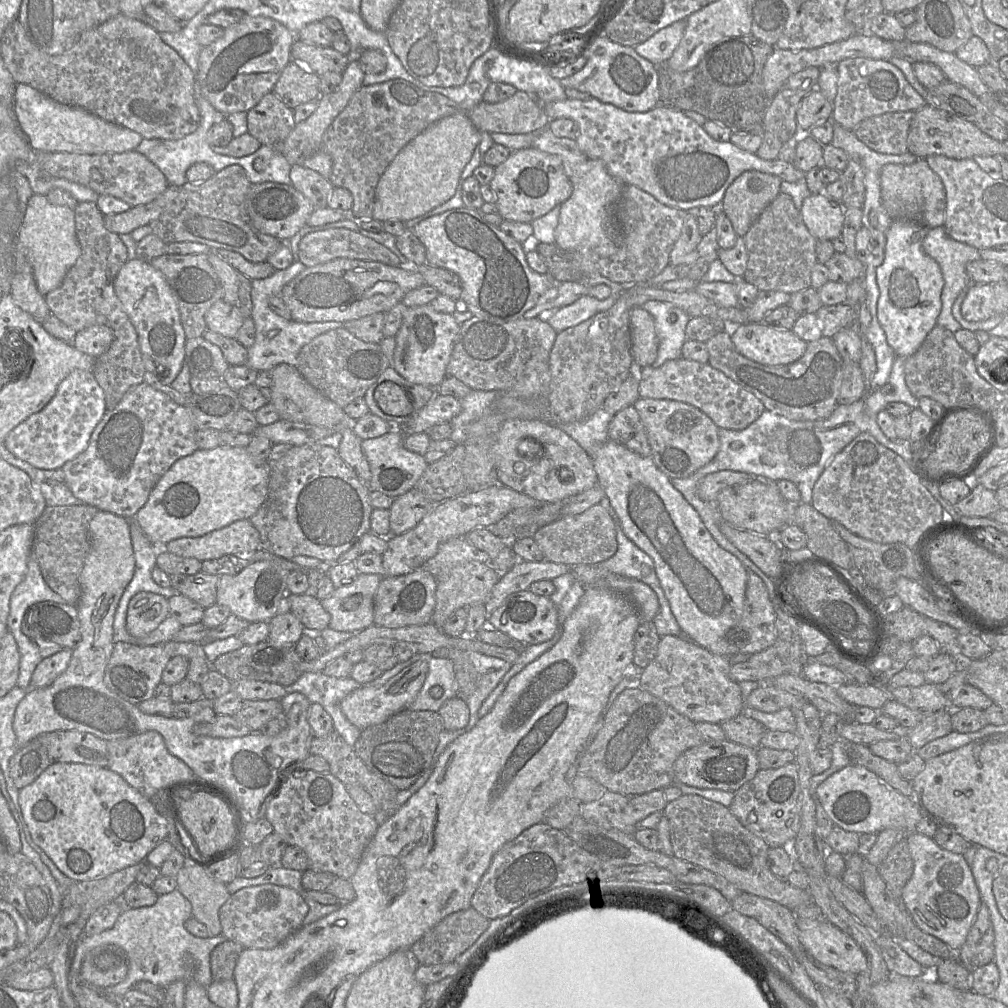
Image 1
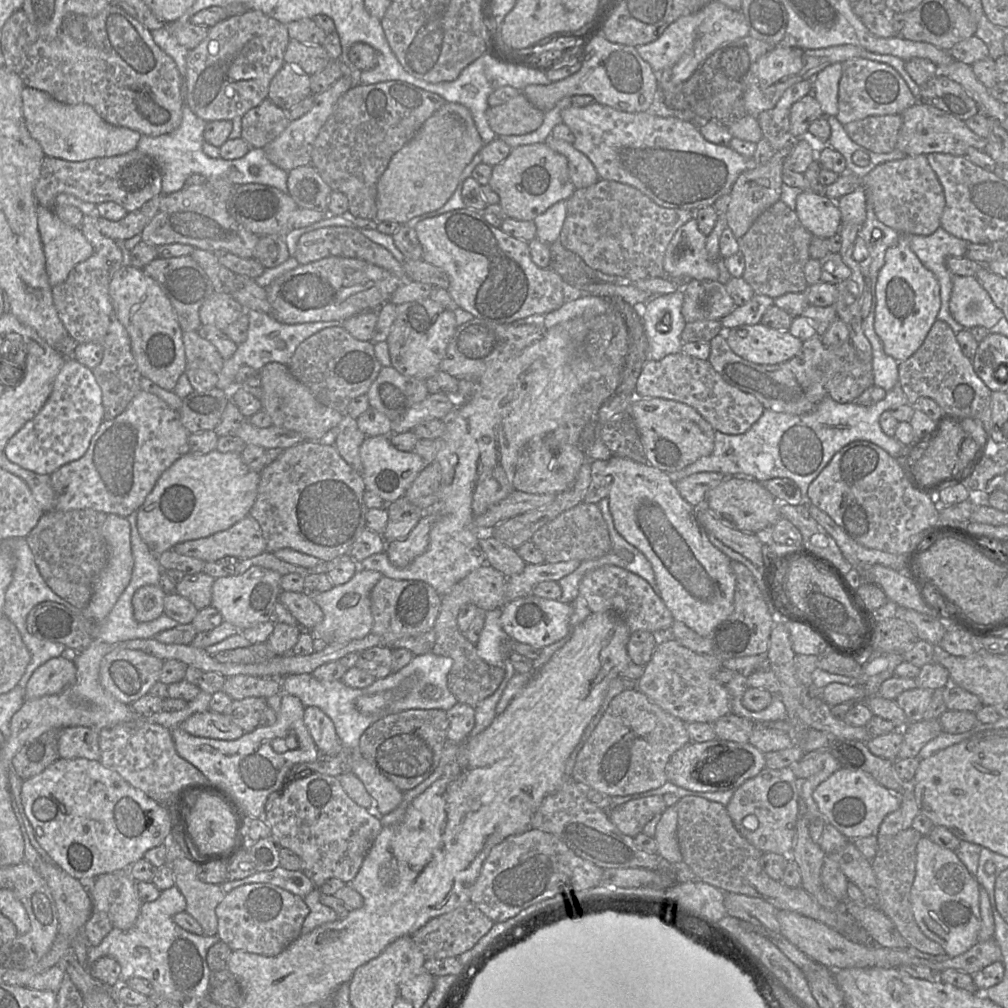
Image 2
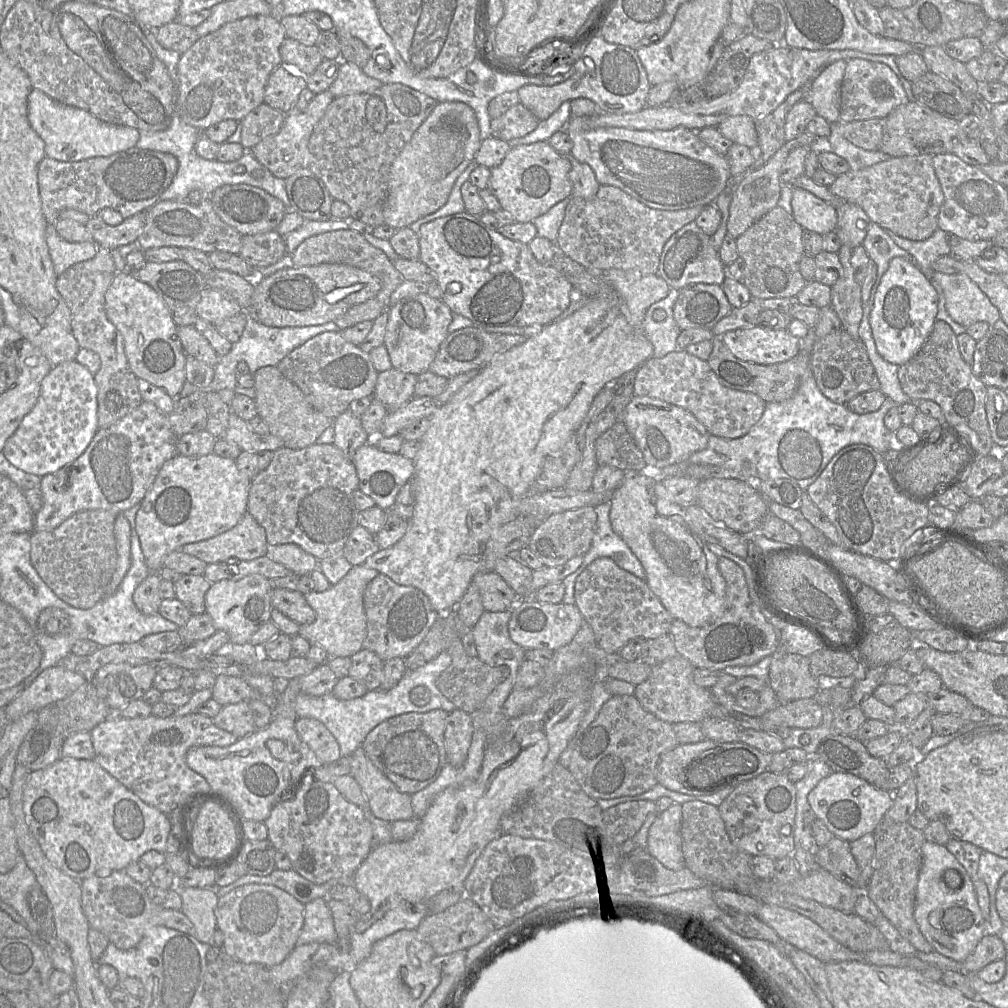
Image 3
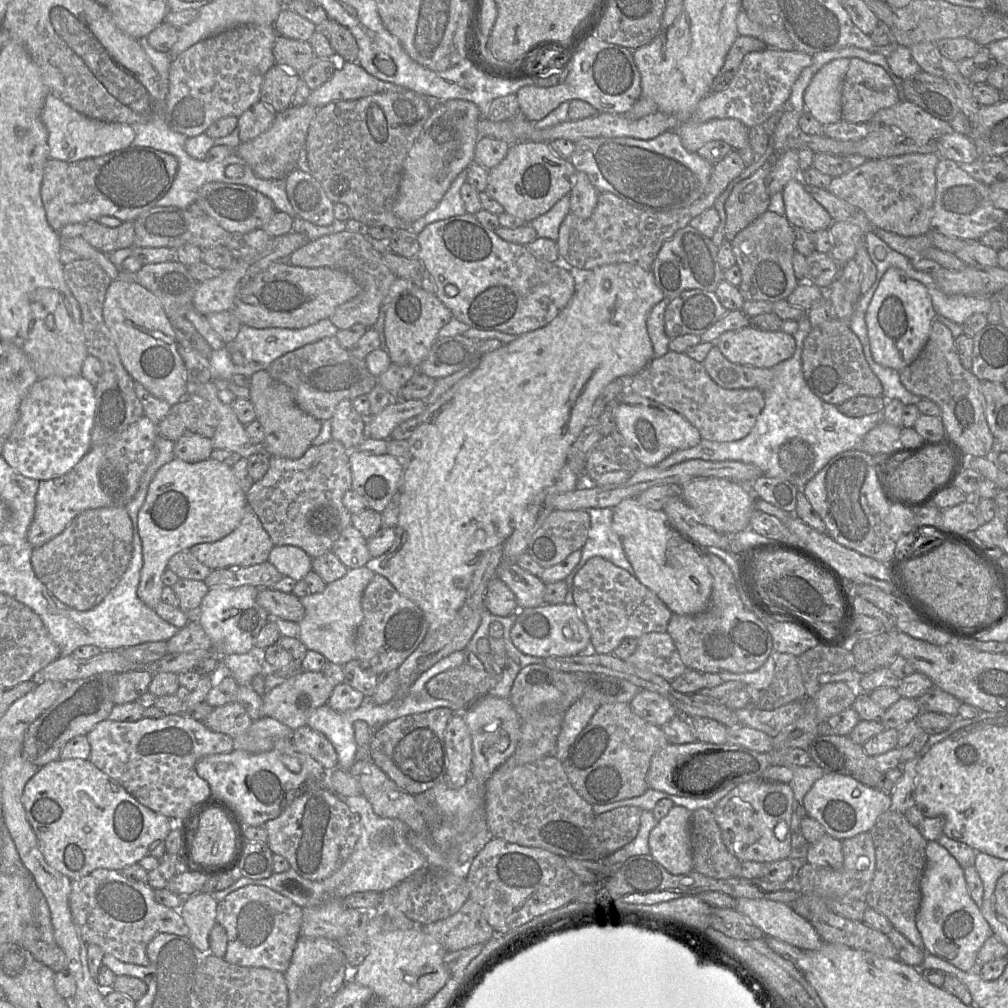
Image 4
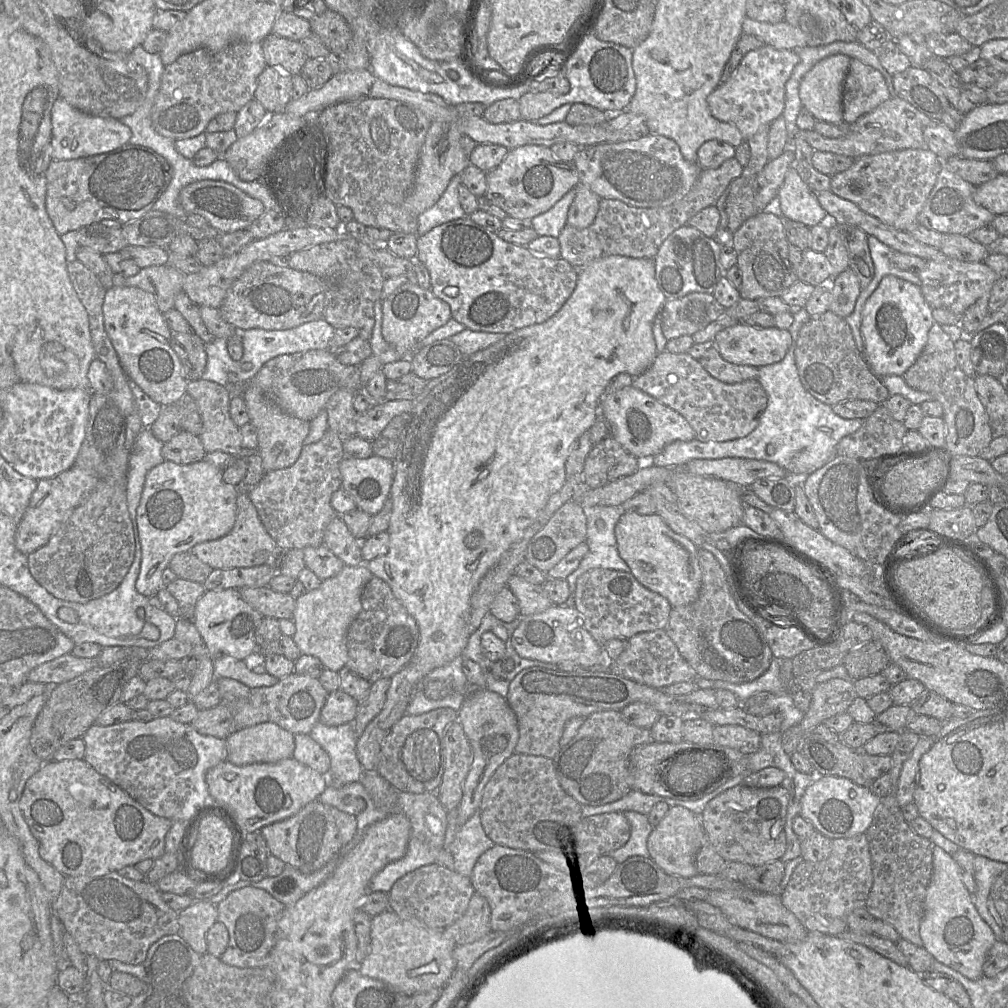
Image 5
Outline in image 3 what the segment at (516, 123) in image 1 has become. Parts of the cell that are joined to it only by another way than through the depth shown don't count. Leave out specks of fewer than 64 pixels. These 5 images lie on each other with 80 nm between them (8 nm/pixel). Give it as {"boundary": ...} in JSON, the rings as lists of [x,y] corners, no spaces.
{"boundary":[[[519,102],[501,116],[491,119],[491,136],[508,142],[529,134],[538,123],[539,120]]]}

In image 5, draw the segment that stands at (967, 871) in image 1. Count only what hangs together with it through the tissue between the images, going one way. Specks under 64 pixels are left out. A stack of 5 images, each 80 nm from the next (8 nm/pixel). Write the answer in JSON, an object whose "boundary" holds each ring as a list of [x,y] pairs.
{"boundary":[[[937,845],[933,848],[933,874],[926,892],[920,936],[924,948],[935,960],[971,980],[984,976],[984,964],[997,940],[991,927],[979,915],[974,899],[962,881],[959,865],[949,853]]]}

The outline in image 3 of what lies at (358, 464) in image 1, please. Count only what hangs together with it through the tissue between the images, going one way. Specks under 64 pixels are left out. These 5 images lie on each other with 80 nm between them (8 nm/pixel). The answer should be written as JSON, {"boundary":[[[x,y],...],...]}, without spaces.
{"boundary":[[[349,409],[334,419],[333,427],[333,444],[351,460],[360,446],[373,439],[364,430],[360,417],[355,416]]]}

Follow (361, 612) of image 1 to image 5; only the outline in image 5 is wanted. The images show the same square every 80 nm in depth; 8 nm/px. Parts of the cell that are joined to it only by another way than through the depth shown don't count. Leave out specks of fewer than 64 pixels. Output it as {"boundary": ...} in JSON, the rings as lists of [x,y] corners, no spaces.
{"boundary":[[[365,564],[344,566],[334,577],[325,579],[312,591],[307,591],[296,599],[292,617],[296,632],[292,638],[301,655],[317,657],[326,669],[338,672],[346,666],[348,650],[346,635],[349,626],[362,609],[361,595],[373,574]]]}

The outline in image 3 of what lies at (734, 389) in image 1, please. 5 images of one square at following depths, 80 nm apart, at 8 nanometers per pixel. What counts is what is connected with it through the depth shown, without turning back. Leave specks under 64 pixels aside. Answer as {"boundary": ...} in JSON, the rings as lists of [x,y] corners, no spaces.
{"boundary":[[[684,350],[670,352],[662,358],[650,358],[637,369],[635,396],[657,398],[691,412],[710,435],[735,439],[746,435],[762,417],[766,402],[751,392],[722,385],[708,361]]]}

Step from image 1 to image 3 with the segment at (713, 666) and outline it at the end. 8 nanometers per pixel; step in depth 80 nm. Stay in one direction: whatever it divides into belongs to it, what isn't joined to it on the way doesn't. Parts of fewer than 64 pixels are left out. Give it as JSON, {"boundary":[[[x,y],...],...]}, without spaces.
{"boundary":[[[680,655],[651,666],[649,677],[635,687],[634,695],[646,711],[663,721],[700,723],[706,717],[712,716],[712,708],[716,702],[710,689],[695,684],[694,669],[695,667]]]}

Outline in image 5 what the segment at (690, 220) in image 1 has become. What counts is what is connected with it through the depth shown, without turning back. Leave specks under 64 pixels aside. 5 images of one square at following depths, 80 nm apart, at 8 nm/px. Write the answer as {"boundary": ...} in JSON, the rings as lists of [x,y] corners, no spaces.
{"boundary":[[[684,225],[673,231],[660,245],[653,258],[655,279],[666,300],[675,300],[689,293],[713,294],[717,282],[724,276],[720,263],[720,241],[706,237],[696,228]]]}

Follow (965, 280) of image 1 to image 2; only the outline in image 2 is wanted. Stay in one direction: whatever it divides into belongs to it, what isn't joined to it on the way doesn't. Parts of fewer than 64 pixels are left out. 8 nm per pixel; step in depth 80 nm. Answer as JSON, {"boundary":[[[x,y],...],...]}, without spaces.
{"boundary":[[[941,226],[934,233],[928,236],[910,235],[904,237],[908,237],[908,242],[912,251],[916,254],[925,268],[930,270],[935,275],[939,282],[941,306],[937,315],[937,319],[946,322],[954,331],[954,333],[957,334],[965,328],[952,317],[949,311],[949,301],[953,287],[953,274],[948,270],[946,266],[946,260],[950,256],[965,257],[969,243],[963,239],[951,235]]]}

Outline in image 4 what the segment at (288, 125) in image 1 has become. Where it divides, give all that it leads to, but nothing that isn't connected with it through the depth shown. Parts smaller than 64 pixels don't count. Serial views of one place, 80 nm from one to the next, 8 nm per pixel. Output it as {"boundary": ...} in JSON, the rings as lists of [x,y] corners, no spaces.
{"boundary":[[[259,101],[238,118],[239,139],[246,143],[267,131],[273,124],[276,112]]]}

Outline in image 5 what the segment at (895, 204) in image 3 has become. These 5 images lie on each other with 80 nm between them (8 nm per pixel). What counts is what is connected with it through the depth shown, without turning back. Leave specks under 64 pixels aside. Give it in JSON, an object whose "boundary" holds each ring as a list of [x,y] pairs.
{"boundary":[[[927,147],[902,149],[855,159],[847,170],[831,176],[831,191],[899,230],[920,225],[917,217],[937,182],[943,161]]]}

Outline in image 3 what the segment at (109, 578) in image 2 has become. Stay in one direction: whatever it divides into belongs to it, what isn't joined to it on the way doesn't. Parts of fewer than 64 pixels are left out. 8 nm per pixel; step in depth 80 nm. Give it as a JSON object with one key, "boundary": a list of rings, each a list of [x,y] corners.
{"boundary":[[[118,514],[114,525],[117,566],[108,585],[108,595],[117,590],[131,565],[131,527],[123,514]]]}

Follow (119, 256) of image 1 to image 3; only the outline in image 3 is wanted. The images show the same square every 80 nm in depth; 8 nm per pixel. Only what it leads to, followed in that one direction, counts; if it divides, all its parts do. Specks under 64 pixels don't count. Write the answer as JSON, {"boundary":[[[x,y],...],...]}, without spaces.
{"boundary":[[[98,244],[97,253],[93,258],[72,265],[58,276],[56,281],[56,288],[70,309],[72,332],[79,346],[94,351],[101,359],[101,367],[95,374],[95,382],[98,388],[99,429],[111,427],[143,402],[138,387],[138,378],[132,371],[125,354],[124,338],[120,331],[108,320],[105,311],[105,293],[118,272],[111,252],[111,249]]]}

